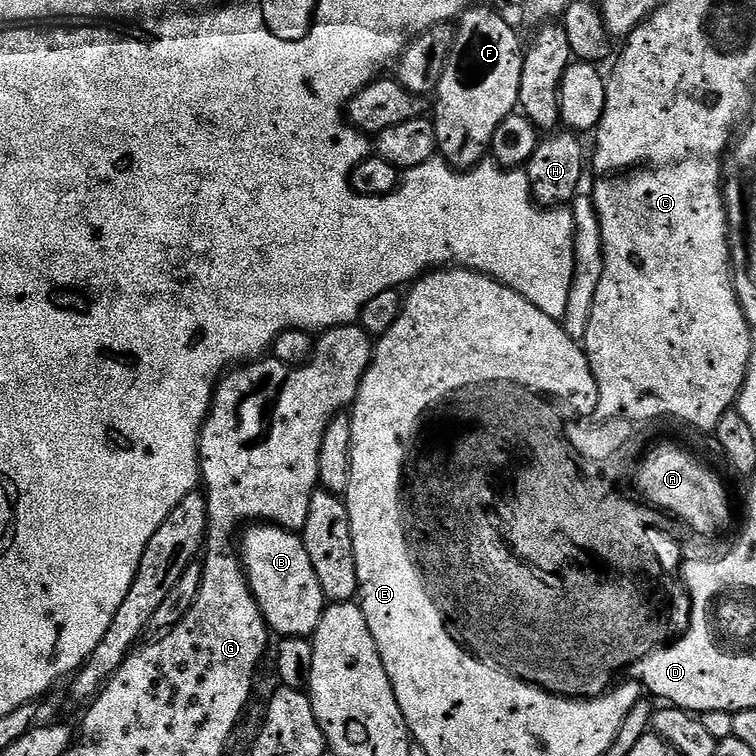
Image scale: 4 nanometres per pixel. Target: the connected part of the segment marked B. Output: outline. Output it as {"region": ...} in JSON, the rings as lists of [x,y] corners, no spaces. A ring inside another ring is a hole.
{"region":[[[265,523],[249,527],[247,531],[243,533],[244,541],[241,544],[239,541],[238,555],[264,621],[275,635],[277,632],[277,637],[312,637],[324,613],[326,601],[303,539],[297,533]]]}

